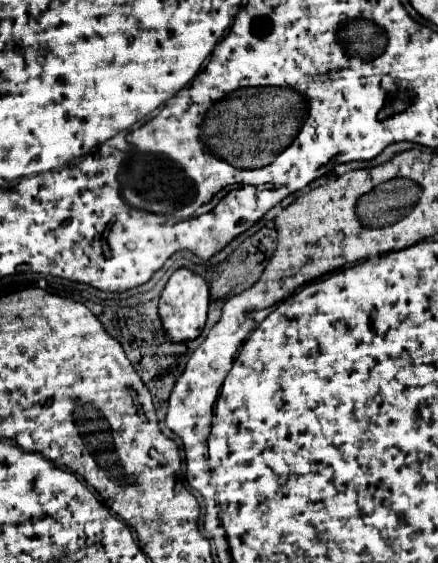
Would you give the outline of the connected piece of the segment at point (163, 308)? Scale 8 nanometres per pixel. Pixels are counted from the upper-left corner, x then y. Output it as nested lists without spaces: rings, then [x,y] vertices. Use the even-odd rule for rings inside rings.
[[[177,269],[159,299],[159,317],[163,323],[163,331],[169,341],[185,343],[201,335],[207,319],[207,305],[209,305],[209,287],[201,275],[191,273],[189,269]]]

